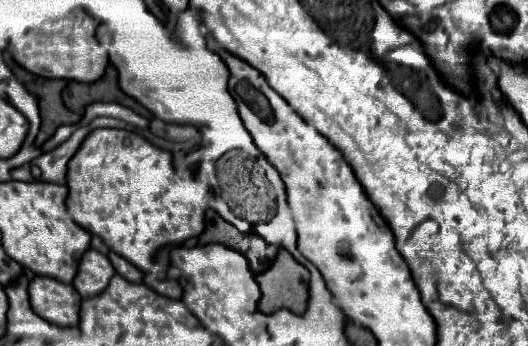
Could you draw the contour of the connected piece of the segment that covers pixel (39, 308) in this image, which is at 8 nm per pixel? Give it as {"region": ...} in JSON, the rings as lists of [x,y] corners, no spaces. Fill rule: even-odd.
{"region":[[[36,276],[28,286],[28,294],[32,308],[40,318],[56,326],[78,326],[80,296],[70,284]]]}

